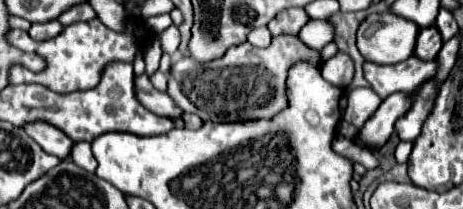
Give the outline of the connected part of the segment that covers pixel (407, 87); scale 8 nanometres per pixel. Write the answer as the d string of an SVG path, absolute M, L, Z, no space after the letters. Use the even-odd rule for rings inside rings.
M410 56L404 62L390 66L374 66L372 62L364 64L364 78L376 90L376 94L386 100L396 92L412 92L416 86L432 78L436 62L422 62L416 56Z

